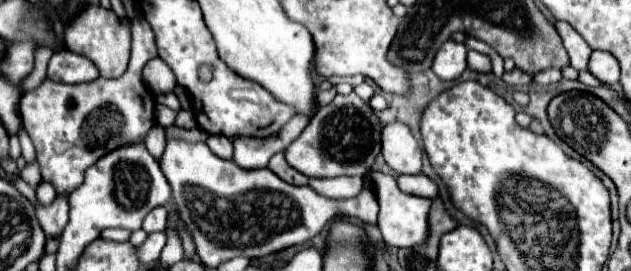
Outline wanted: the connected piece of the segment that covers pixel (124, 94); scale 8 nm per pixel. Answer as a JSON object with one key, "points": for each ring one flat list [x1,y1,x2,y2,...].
{"points":[[143,17,131,19,131,33,133,33,133,51,131,51,129,69,123,77,119,77,119,79,99,77,97,81,85,83,85,85,61,85,61,83,53,83,51,79,45,79,37,89,21,95,23,127,27,129,33,145,37,149,37,163,41,167,43,181,51,183,55,187,57,195,73,193,83,183,83,173,89,165,93,165,107,151,113,151,131,141,145,139,147,131,155,125,155,121,153,121,155,119,153,117,155,97,149,93,149,89,141,81,141,69,145,67,145,63,149,59,157,57,155,37,153,37,153,31,149,29,149,23]]}

